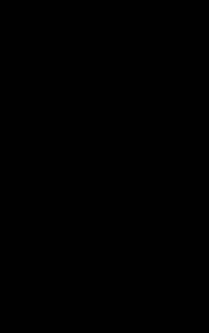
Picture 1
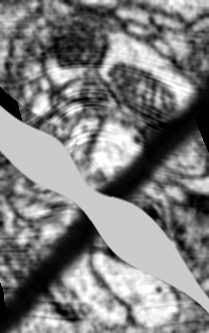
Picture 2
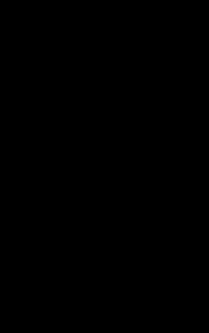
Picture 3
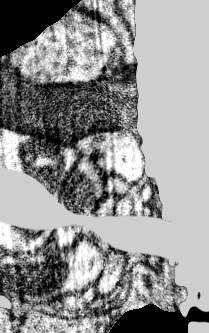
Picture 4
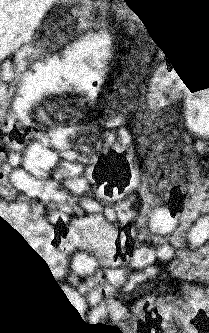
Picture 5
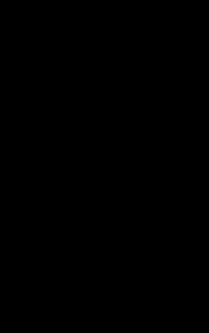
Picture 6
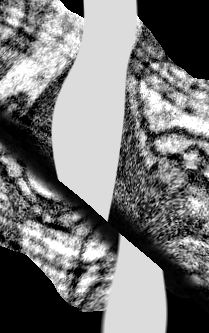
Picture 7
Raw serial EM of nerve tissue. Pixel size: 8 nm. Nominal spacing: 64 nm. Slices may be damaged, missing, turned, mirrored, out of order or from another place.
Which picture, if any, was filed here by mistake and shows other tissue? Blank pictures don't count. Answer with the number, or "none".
none

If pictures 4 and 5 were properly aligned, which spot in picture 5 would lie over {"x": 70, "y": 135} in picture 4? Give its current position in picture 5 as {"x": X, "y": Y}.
{"x": 129, "y": 118}

